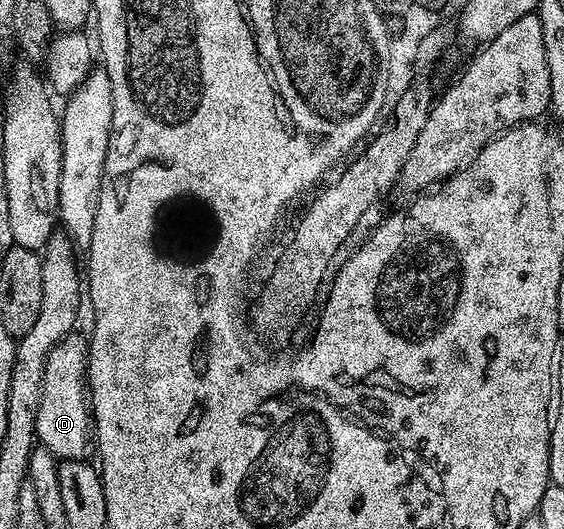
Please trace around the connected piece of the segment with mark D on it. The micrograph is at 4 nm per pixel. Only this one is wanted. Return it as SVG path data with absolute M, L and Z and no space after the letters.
M74 332L69 334L59 343L55 348L51 348L51 352L47 356L45 361L45 367L43 368L43 392L41 393L41 399L39 400L39 412L37 413L37 442L40 445L46 446L53 455L59 459L84 459L85 453L90 453L91 450L91 402L87 397L87 359L89 357L89 344L84 337L80 338L80 333Z

